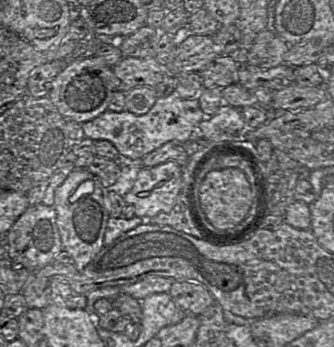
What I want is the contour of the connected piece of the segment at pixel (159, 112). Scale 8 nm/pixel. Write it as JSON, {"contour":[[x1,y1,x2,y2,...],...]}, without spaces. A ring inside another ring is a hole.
{"contour":[[175,91,167,97,158,97,154,106,144,115,135,115,127,110,123,112,105,111,99,117,81,124,86,138,93,141,107,140,118,150,119,159,124,162,140,162,152,151,169,141,181,144,188,142,196,127,204,119,209,119,200,108,198,98,183,99]]}

